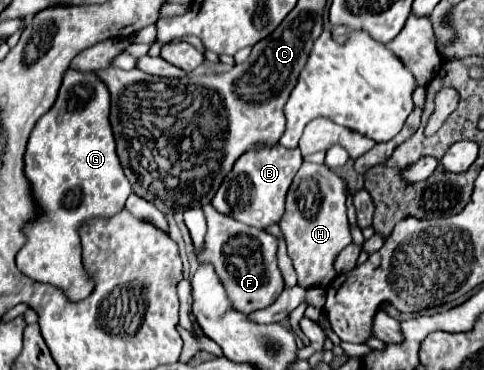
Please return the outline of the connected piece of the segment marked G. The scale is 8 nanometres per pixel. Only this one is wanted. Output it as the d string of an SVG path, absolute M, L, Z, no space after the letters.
M70 68L64 74L56 104L36 122L24 156L24 172L38 200L40 216L34 224L28 224L28 242L18 252L16 264L22 274L60 288L72 302L88 298L94 290L94 282L86 274L80 258L80 224L96 216L114 216L132 194L116 156L108 114L110 96L106 84L96 72Z

